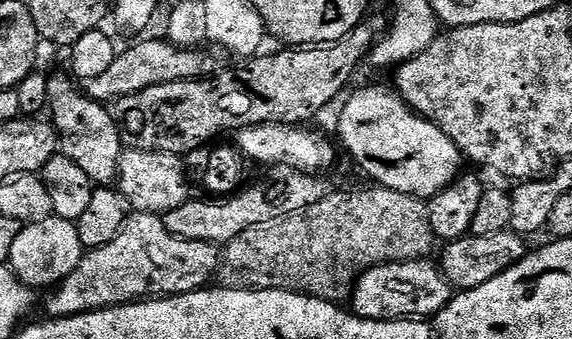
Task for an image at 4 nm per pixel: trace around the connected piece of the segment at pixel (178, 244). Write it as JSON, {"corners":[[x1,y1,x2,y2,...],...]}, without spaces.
{"corners":[[132,211,119,237,105,246,90,249,73,274,58,285,59,296,48,302,46,315,51,318,76,316,148,298,198,292,216,279,220,263,220,245,177,238,169,232,162,216]]}

